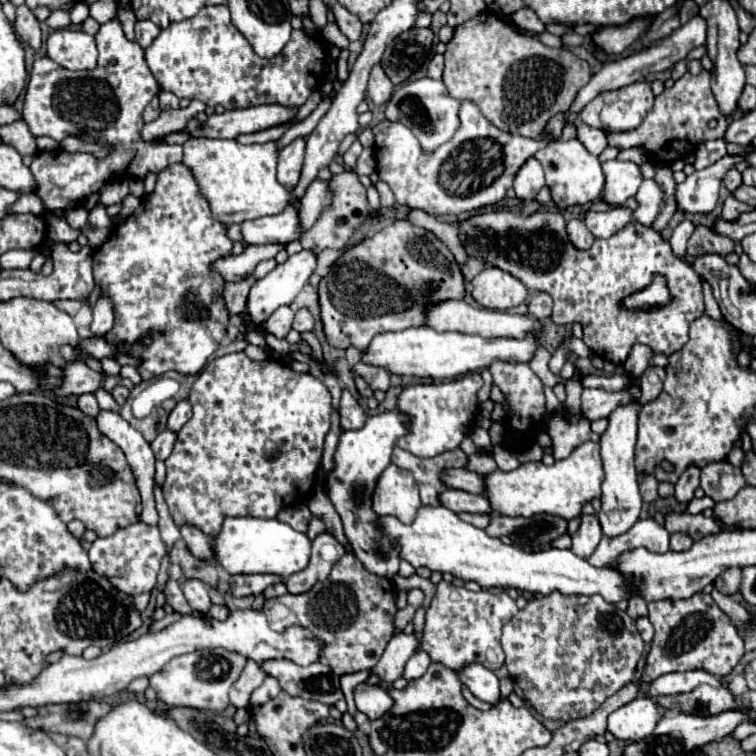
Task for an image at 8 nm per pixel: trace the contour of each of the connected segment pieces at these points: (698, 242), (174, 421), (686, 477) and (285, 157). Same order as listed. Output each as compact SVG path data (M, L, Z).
M696 226L692 238L688 240L688 254L692 254L692 256L700 256L700 254L708 254L708 252L726 256L732 250L734 250L734 242L708 226Z
M180 400L176 404L176 408L168 416L168 428L174 430L174 432L178 432L190 418L192 418L192 406L190 406L190 402L188 400Z
M690 464L676 482L676 498L680 502L690 502L698 486L700 486L700 468L696 464Z
M296 138L292 144L280 150L278 156L278 180L280 184L288 188L296 188L300 174L302 174L302 162L304 162L304 148L306 140Z

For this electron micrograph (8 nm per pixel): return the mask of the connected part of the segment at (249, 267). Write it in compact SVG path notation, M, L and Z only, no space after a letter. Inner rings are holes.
M260 244L260 246L246 246L242 254L228 254L220 256L210 264L210 270L220 274L226 282L228 280L242 280L244 276L250 276L254 268L270 258L276 258L280 250L286 250L288 244Z

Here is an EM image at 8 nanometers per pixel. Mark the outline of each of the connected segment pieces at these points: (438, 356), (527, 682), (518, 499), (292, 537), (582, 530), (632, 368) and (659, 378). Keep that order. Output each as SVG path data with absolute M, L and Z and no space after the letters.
M428 326L418 328L406 328L400 332L384 332L376 334L368 346L368 350L362 354L362 362L370 366L380 366L390 370L398 376L416 376L416 378L434 378L434 380L452 380L458 376L464 376L468 372L476 372L482 368L488 368L492 360L508 360L508 362L528 362L536 350L538 340L500 340L500 338L480 338L480 336L468 336L460 332L434 332Z
M552 592L548 596L538 594L504 626L502 648L510 678L522 688L530 706L544 718L570 722L590 716L606 698L634 680L644 640L640 638L634 620L602 596L564 596L560 592Z
M584 442L572 450L564 460L556 460L552 466L542 462L520 464L512 472L494 470L484 476L484 498L488 498L492 512L502 516L534 516L540 512L556 514L566 520L580 516L580 506L592 498L600 498L602 484L602 460L600 444Z
M224 518L222 530L212 540L214 562L228 570L230 576L238 574L278 574L288 578L306 568L310 558L310 540L306 534L296 532L280 520L264 518Z
M582 516L582 524L572 536L572 552L580 558L588 558L602 538L602 526L596 516Z
M636 344L636 348L632 348L628 360L624 362L624 368L626 368L628 374L640 376L648 368L650 358L652 358L652 350L650 348L644 348L642 344Z
M658 366L648 368L648 370L640 376L640 388L642 388L640 404L642 404L642 406L658 398L658 394L662 392L664 378L666 378L666 370L664 370L664 368L658 368Z

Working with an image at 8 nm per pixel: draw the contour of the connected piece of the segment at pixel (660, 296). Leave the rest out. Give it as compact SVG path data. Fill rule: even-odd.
M654 276L652 288L646 288L644 292L636 292L636 296L630 296L626 300L628 308L654 308L660 304L666 304L670 300L668 288L664 284L662 276Z

